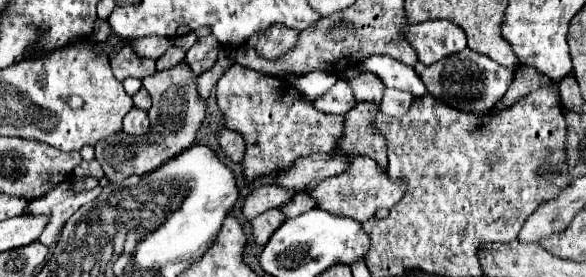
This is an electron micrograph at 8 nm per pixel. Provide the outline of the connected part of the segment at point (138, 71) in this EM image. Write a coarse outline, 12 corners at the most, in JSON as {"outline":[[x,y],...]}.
{"outline":[[105,42],[97,50],[109,54],[115,78],[147,78],[155,60],[135,56],[129,46],[111,52]]}

